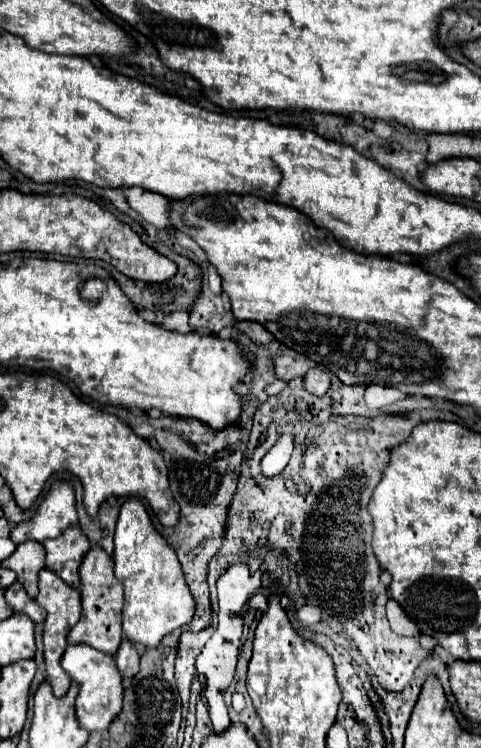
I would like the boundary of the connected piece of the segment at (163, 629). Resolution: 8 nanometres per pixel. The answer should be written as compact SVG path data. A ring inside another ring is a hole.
M126 499L120 507L114 535L116 577L124 585L122 627L130 641L156 647L160 639L194 617L194 597L184 581L176 551L154 529L150 515L138 499Z

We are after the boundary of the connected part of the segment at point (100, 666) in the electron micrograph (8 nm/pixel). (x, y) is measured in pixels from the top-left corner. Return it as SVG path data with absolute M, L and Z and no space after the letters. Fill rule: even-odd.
M68 645L62 657L62 667L74 681L80 683L80 693L76 697L76 715L80 725L88 731L106 729L120 713L124 699L122 675L118 671L116 659L100 653L98 649L88 649L88 645Z

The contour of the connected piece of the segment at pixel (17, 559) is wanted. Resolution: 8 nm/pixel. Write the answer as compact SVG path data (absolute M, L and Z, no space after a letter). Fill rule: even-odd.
M24 541L18 549L2 561L2 567L16 571L18 581L26 587L30 597L38 593L38 571L44 567L44 547L34 541Z

